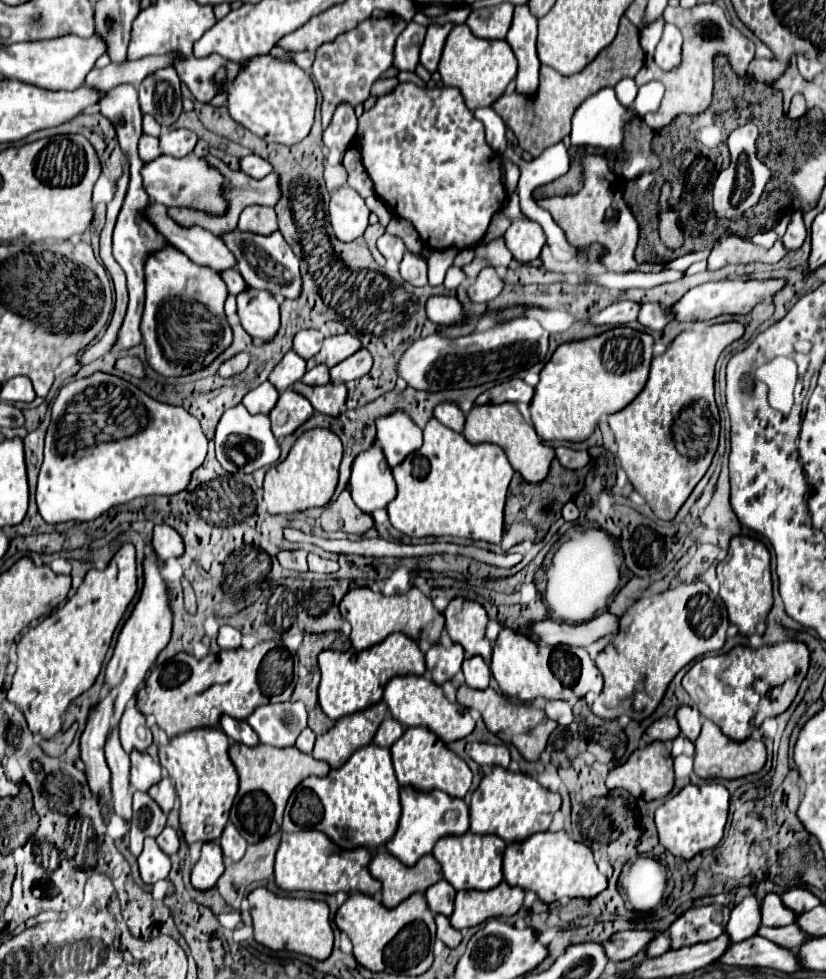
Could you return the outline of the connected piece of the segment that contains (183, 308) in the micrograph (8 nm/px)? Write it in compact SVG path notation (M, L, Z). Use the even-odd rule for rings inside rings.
M168 245L150 255L146 259L146 305L140 329L152 369L166 377L178 377L210 365L232 343L232 329L224 315L226 297L228 291L220 275L192 263L176 247ZM198 305L208 309L208 317L198 317Z

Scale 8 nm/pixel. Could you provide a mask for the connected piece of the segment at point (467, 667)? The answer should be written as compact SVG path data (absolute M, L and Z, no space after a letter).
M468 657L462 665L466 685L474 689L486 689L490 681L490 665L482 657Z

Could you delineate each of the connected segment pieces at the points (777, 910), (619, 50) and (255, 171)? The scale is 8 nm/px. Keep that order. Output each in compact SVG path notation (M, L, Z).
M768 893L762 901L762 925L766 927L784 927L784 925L792 925L794 919L798 919L798 913L790 911L780 895L776 893Z
M622 17L616 39L580 73L564 77L552 67L542 65L540 69L540 87L534 99L524 99L518 93L502 95L492 109L504 119L506 127L516 135L518 145L530 153L532 157L542 155L542 151L554 143L560 143L564 135L570 133L570 119L580 103L600 91L602 87L614 87L622 75L636 75L644 65L644 51L640 47L640 31L630 23L630 19Z
M248 155L248 157L240 159L240 171L244 171L246 175L250 175L254 179L262 179L268 173L272 173L272 165L258 155Z

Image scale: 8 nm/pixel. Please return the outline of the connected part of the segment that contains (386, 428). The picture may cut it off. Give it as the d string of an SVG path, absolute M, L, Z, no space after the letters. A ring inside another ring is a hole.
M394 411L394 415L384 415L376 423L378 441L384 449L390 467L402 463L410 453L418 451L422 445L422 429L406 415L406 411Z

